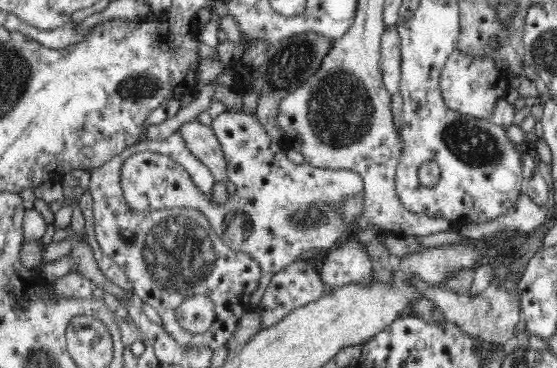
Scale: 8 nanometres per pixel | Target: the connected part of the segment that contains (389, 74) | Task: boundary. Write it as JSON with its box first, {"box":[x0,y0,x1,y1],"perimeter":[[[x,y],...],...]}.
{"box":[380,26,401,95],"perimeter":[[[385,26],[380,42],[380,65],[384,85],[390,95],[399,90],[401,81],[400,36],[397,26]]]}

